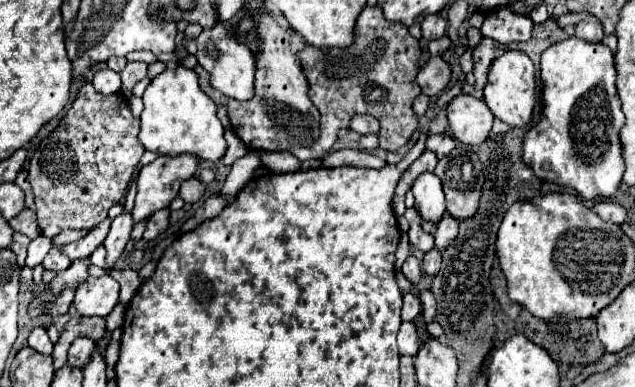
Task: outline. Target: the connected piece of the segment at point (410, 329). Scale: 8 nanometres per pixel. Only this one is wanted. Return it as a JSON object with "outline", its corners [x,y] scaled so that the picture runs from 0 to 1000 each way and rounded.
{"outline":[[[631,835],[628,866],[625,866],[625,891],[628,891],[628,912],[631,917],[654,917],[660,902],[660,871],[654,855],[650,835]]]}

